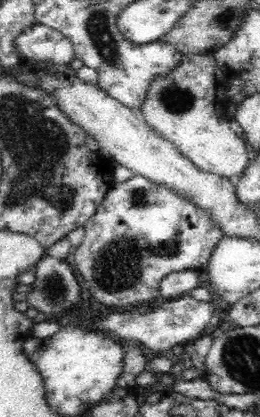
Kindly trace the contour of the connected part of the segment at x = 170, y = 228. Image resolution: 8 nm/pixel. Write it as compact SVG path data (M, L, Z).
M134 175L123 183L116 182L115 186L111 189L111 192L106 194L106 198L102 200L102 204L98 207L96 214L94 214L94 216L92 216L83 227L85 230L84 243L80 244L80 247L76 250L73 264L76 265L80 274L84 276L84 280L89 286L89 291L92 293L92 298L98 300L98 302L101 302L102 304L106 304L106 306L118 306L118 308L133 311L135 309L141 310L141 306L148 304L148 302L152 302L156 296L160 295L161 280L171 272L192 267L200 267L200 269L206 268L216 246L220 243L222 237L224 237L224 233L222 233L220 225L216 223L214 215L212 215L208 209L200 207L192 197L188 199L183 192L179 192L179 190L175 190L166 184L157 184L156 182L140 175Z

